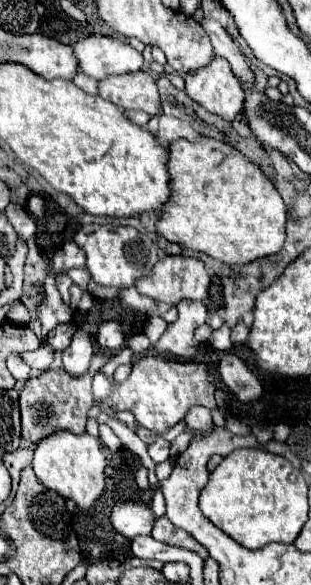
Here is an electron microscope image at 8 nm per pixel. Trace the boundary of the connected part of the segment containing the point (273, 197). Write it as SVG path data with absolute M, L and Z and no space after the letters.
M198 137L194 143L176 139L168 143L168 173L170 173L170 195L162 205L156 221L158 235L168 241L180 243L182 247L202 251L224 263L246 263L266 255L272 255L284 243L286 207L276 191L274 183L260 171L258 165L250 163L242 153L230 145L210 137Z

